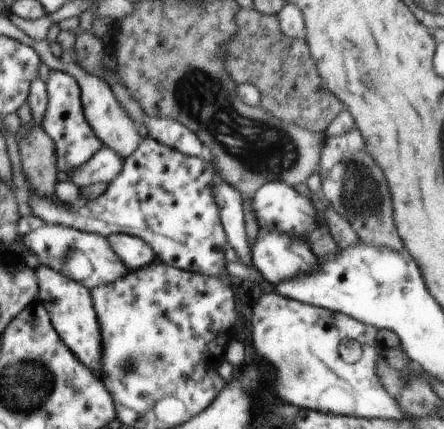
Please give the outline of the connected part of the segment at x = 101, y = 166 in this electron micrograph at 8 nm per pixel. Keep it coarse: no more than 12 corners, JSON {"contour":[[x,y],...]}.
{"contour":[[104,146],[67,179],[78,188],[109,184],[125,158]]}

